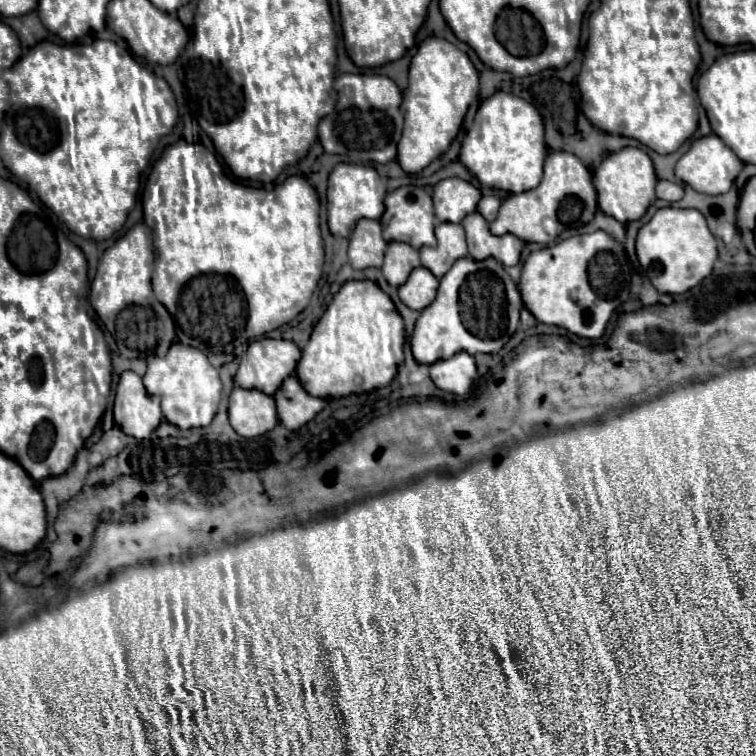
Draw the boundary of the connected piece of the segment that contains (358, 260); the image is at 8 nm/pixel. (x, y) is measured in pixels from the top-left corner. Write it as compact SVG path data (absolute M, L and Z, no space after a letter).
M361 218L349 242L349 262L353 268L363 270L369 266L379 268L383 264L387 242L381 236L379 220Z

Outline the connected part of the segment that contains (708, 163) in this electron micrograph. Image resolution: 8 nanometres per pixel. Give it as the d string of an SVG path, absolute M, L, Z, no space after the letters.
M709 134L709 136L697 138L691 142L691 148L677 160L675 176L677 176L677 180L689 184L697 192L725 194L733 186L741 168L743 168L743 162L739 158L735 158L733 150L729 146L725 146L717 134Z

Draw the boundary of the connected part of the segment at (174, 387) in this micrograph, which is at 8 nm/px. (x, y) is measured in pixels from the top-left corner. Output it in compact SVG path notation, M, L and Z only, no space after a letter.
M173 344L165 356L151 356L147 360L143 384L149 394L161 398L161 410L165 420L179 428L209 426L221 400L219 372L211 366L205 352L185 344Z

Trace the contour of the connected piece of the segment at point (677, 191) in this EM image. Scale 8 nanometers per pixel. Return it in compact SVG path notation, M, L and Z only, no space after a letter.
M659 180L657 182L657 198L667 200L667 202L677 202L683 198L683 186L677 182L669 180Z

